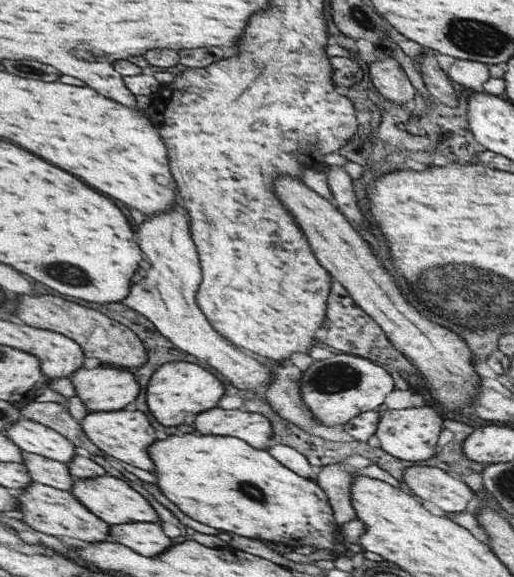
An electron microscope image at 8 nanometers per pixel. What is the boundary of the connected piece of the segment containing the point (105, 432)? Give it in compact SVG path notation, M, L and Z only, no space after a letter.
M129 408L116 411L89 412L82 419L79 432L86 434L88 439L97 445L103 453L108 453L108 455L112 455L124 463L130 463L138 469L152 471L152 461L148 457L146 447L156 441L156 431L142 411L132 411Z

